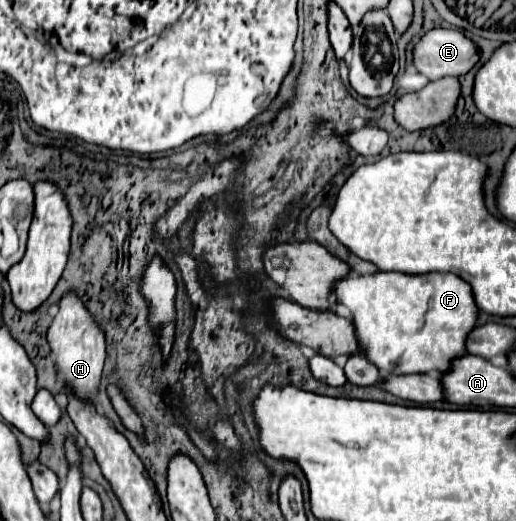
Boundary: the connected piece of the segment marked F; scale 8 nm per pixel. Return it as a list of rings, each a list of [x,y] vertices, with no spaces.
[[[375,272],[375,274],[347,274],[333,282],[331,296],[351,310],[351,322],[355,326],[355,336],[359,352],[383,370],[383,374],[423,374],[423,372],[445,372],[451,358],[465,352],[465,336],[477,322],[477,306],[471,298],[471,286],[449,272],[435,274],[395,274],[395,272]]]

